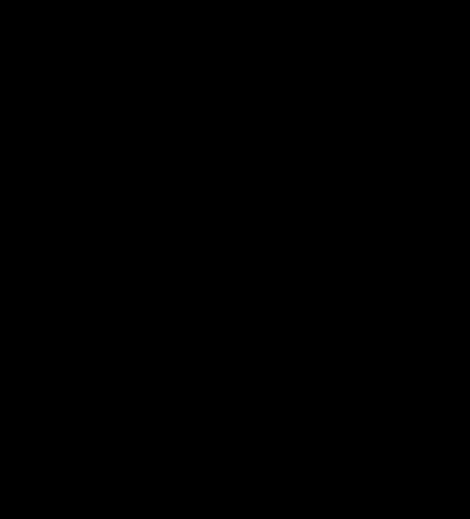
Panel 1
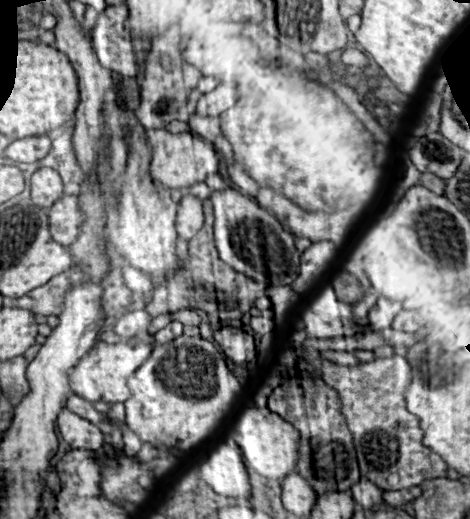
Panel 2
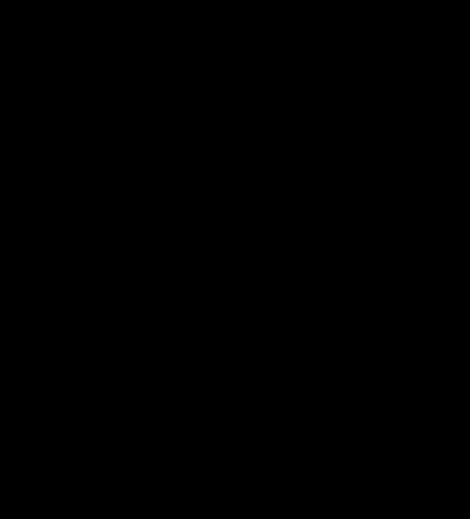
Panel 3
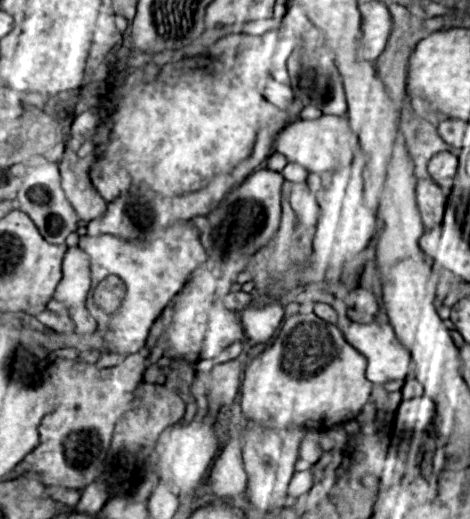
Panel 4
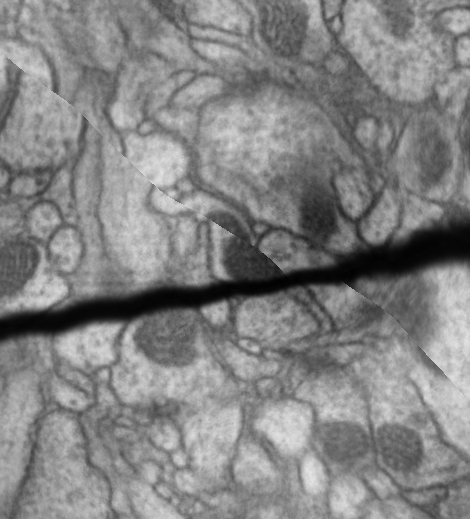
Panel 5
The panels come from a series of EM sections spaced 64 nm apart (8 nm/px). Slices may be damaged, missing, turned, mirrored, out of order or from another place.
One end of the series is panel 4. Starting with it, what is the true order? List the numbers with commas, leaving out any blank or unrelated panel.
4, 2, 5

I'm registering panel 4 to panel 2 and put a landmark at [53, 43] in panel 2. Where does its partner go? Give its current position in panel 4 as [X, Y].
[428, 32]

